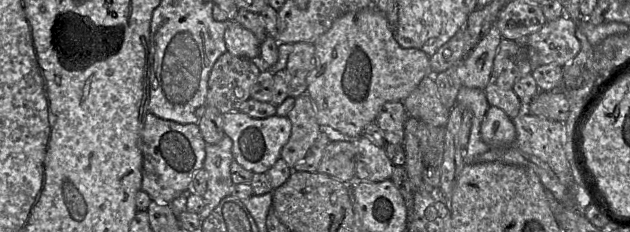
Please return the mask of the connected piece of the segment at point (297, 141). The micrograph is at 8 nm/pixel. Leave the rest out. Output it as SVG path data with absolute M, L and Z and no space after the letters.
M302 94L295 99L288 118L291 122L291 134L281 150L281 158L293 169L295 164L306 156L321 128L317 123L316 110L308 94Z

